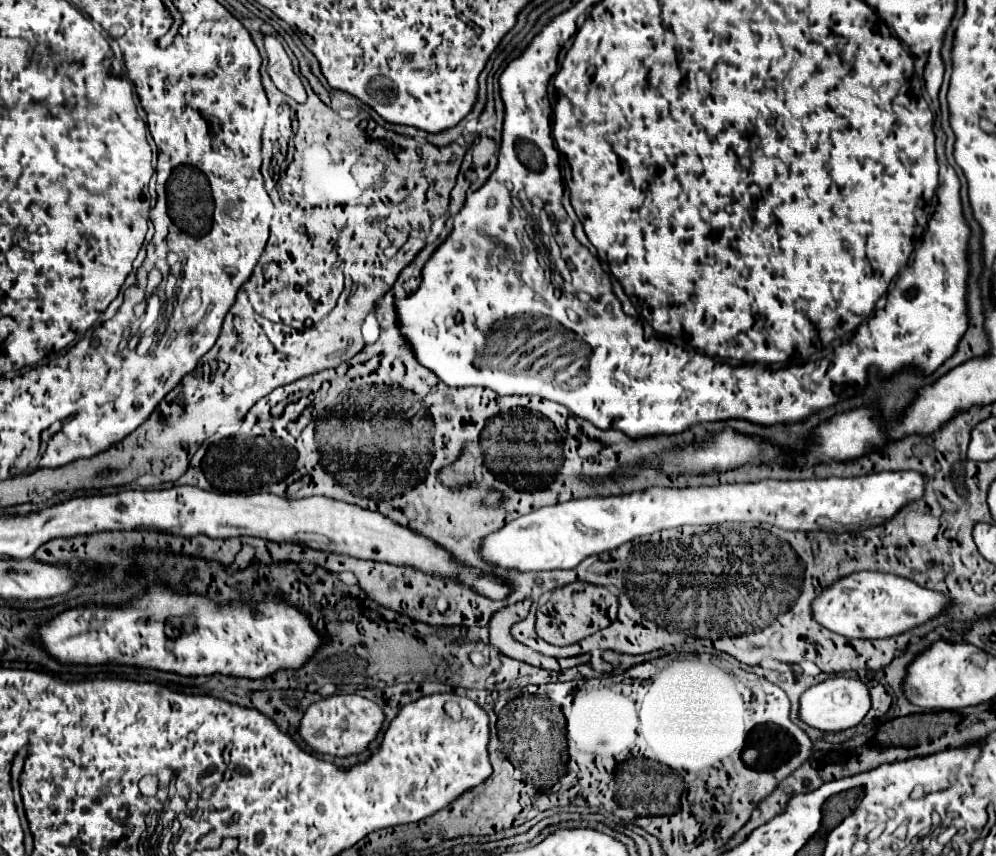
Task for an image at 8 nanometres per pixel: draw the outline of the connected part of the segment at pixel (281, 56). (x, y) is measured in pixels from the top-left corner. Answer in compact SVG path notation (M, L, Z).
M266 37L264 47L266 47L266 53L268 53L268 74L274 81L274 85L282 93L292 97L294 101L298 101L298 103L306 101L306 89L304 89L300 77L294 73L292 61L286 55L280 41L274 39L274 37Z

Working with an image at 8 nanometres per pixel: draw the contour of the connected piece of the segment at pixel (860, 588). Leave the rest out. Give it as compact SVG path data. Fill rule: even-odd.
M858 571L822 589L812 601L812 617L822 627L848 639L886 639L928 621L942 613L946 605L946 595L918 587L910 579L892 573Z

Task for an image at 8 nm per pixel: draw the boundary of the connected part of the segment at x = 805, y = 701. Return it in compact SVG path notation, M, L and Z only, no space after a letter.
M830 677L818 685L808 687L800 695L798 719L808 727L814 727L820 731L844 731L844 729L856 727L866 717L868 711L870 711L870 693L866 683L862 683L860 679Z

